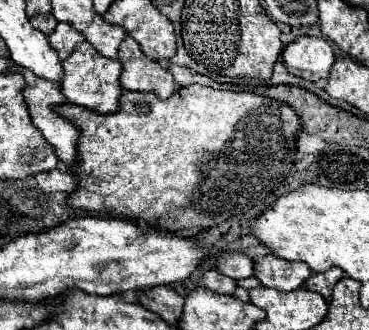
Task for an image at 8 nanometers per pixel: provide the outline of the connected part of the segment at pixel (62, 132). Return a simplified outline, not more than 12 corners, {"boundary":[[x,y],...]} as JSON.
{"boundary":[[18,69],[32,125],[66,167],[78,165],[76,131],[56,115],[60,85]]}

